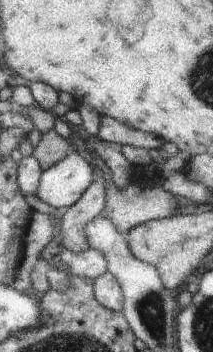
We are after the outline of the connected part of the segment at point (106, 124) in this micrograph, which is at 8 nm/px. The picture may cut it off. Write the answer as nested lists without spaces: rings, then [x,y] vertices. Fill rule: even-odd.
[[[100,115],[97,135],[102,141],[117,143],[120,146],[144,147],[148,150],[161,149],[161,145],[165,143],[165,139],[161,139],[157,135],[121,123],[121,121],[117,121],[117,119],[109,115]]]

